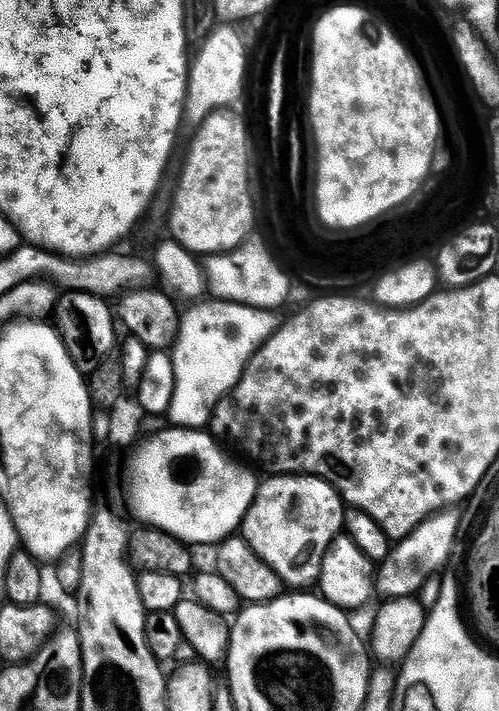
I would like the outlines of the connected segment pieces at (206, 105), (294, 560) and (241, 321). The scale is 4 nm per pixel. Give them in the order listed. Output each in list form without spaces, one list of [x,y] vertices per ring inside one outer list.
[[[222,24],[213,29],[199,47],[198,56],[193,57],[189,67],[189,80],[187,86],[187,98],[184,100],[185,121],[192,122],[194,126],[203,123],[203,120],[211,116],[215,111],[221,111],[232,106],[240,96],[246,84],[245,77],[248,71],[248,46],[245,37],[240,36],[239,32],[230,24]]]
[[[276,474],[259,485],[256,497],[246,514],[242,525],[242,538],[270,566],[280,575],[281,581],[288,584],[292,590],[308,590],[317,583],[322,570],[324,555],[336,537],[341,535],[346,528],[346,505],[340,499],[339,492],[324,480],[316,476],[301,476],[299,474]]]
[[[231,302],[204,303],[197,303],[189,307],[192,309],[188,313],[183,313],[179,321],[179,333],[175,337],[174,347],[170,352],[176,385],[172,405],[168,407],[166,416],[167,419],[172,419],[169,421],[177,428],[207,429],[212,423],[212,411],[221,407],[224,397],[236,387],[242,374],[248,368],[252,355],[274,335],[282,323],[281,317],[278,318],[279,315],[275,311],[251,308],[246,304]]]

